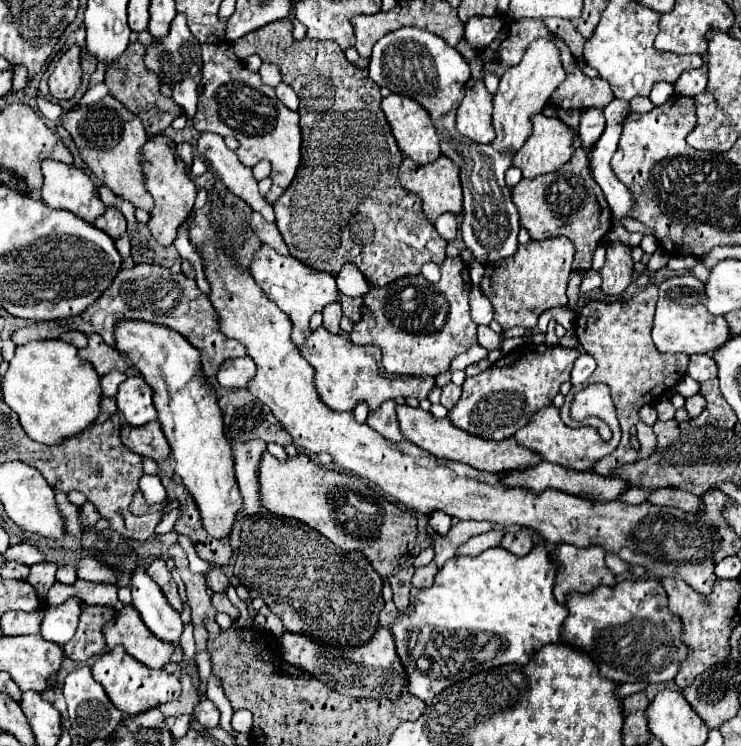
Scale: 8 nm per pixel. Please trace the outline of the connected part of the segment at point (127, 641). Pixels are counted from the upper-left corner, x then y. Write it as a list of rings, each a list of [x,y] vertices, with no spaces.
[[[124,606],[114,614],[114,618],[104,626],[104,638],[108,650],[120,644],[128,654],[150,668],[164,668],[176,652],[174,644],[170,646],[166,640],[158,640],[158,636],[144,626],[134,606]]]

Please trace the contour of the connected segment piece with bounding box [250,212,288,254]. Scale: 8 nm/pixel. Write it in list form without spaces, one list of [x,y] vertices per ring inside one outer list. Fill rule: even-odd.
[[[252,212],[250,226],[252,226],[252,230],[258,234],[258,238],[260,238],[262,244],[272,246],[272,248],[274,248],[276,252],[280,252],[280,254],[288,254],[288,246],[284,244],[284,240],[282,240],[282,236],[280,236],[276,224],[270,224],[270,222],[264,220],[258,212]]]

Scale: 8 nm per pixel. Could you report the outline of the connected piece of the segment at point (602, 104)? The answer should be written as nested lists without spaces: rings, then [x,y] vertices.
[[[558,44],[562,54],[562,64],[566,68],[566,80],[554,90],[550,96],[550,104],[562,106],[562,108],[606,108],[610,100],[614,100],[614,94],[610,92],[610,86],[602,78],[588,78],[576,64],[572,52],[566,44]]]

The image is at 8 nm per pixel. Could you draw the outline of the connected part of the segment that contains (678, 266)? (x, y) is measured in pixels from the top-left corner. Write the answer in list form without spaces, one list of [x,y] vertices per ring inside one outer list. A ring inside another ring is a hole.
[[[671,256],[667,266],[671,270],[689,270],[693,266],[702,264],[702,260],[695,256]]]

